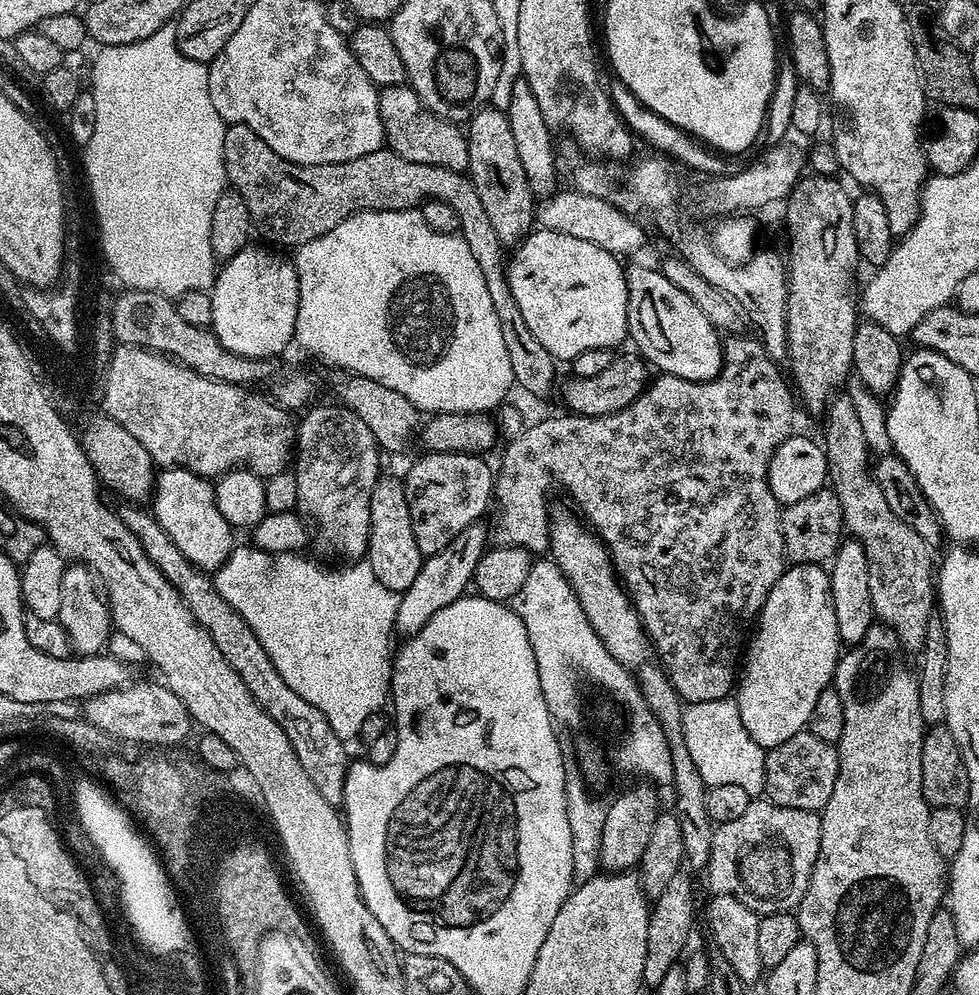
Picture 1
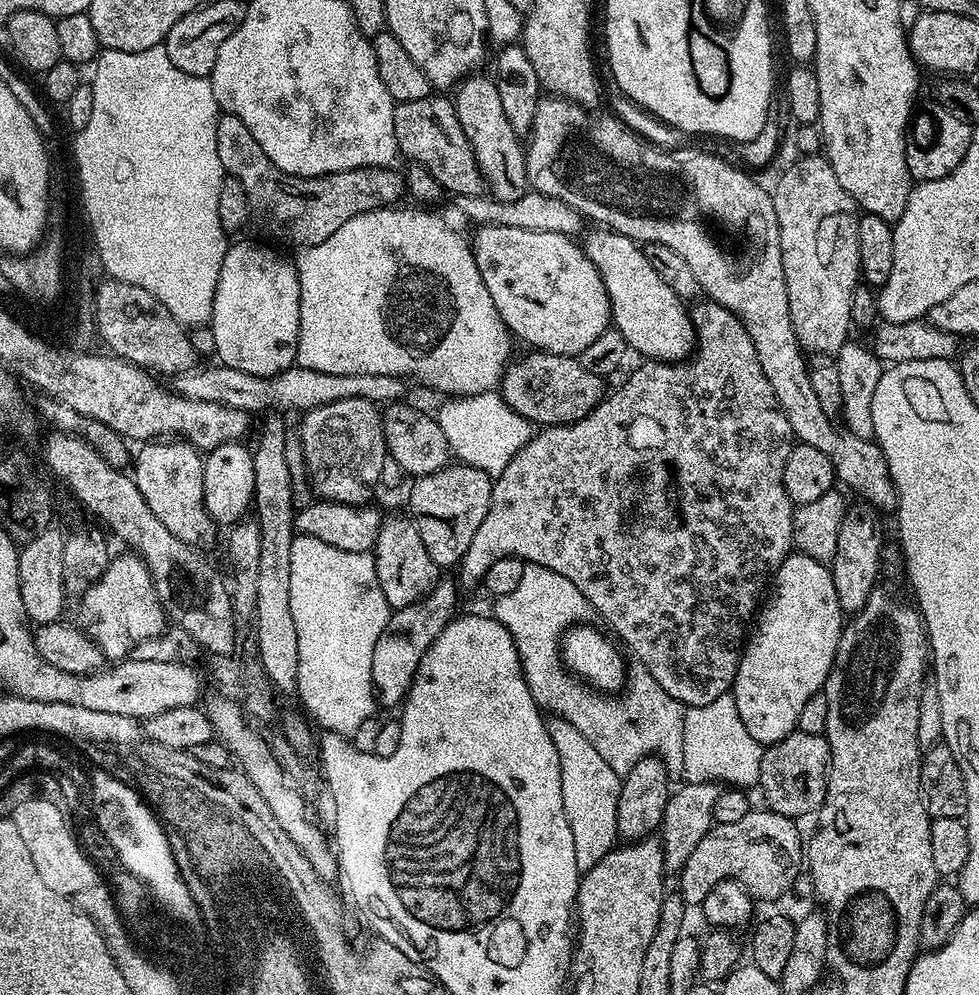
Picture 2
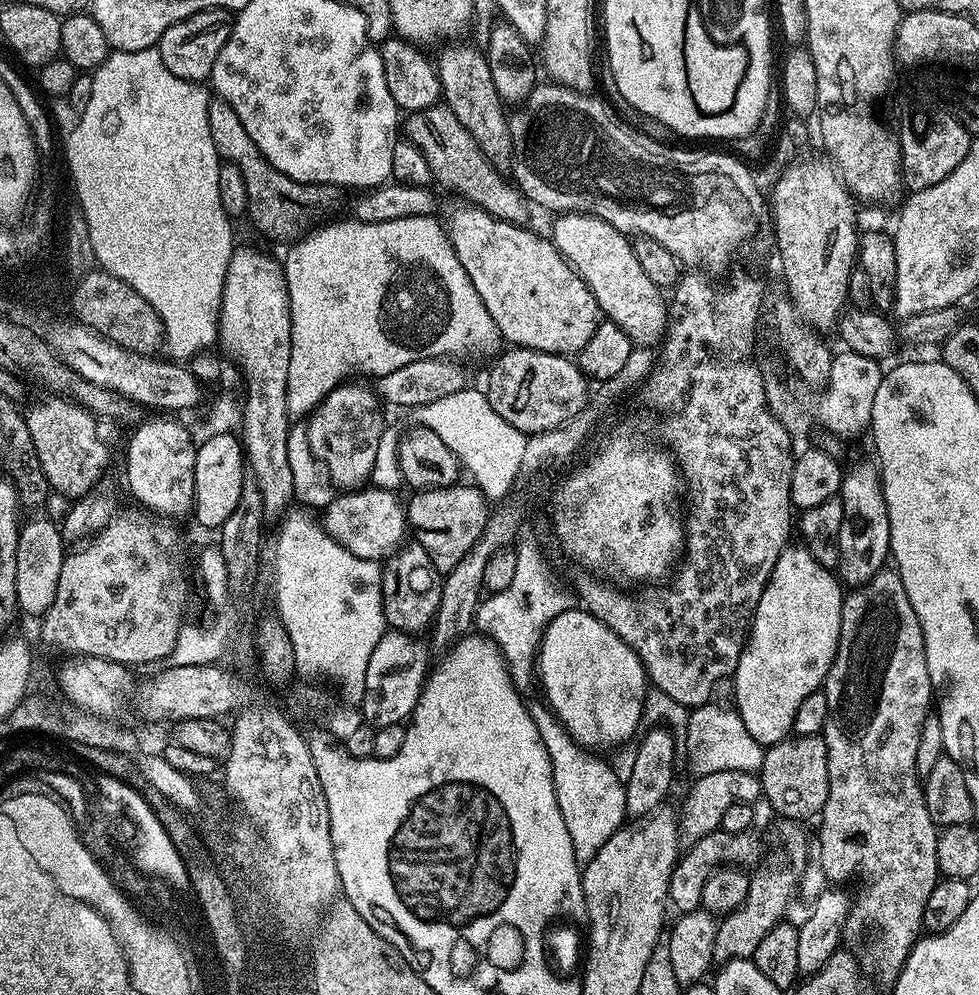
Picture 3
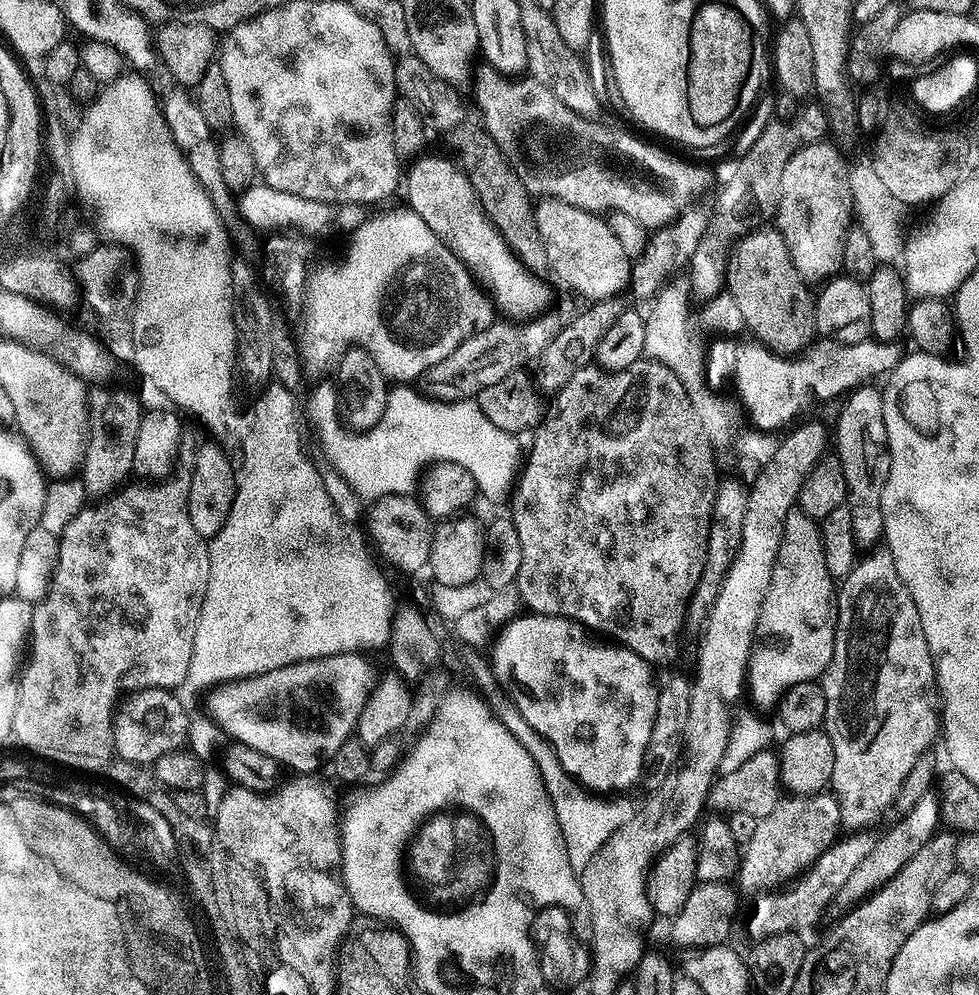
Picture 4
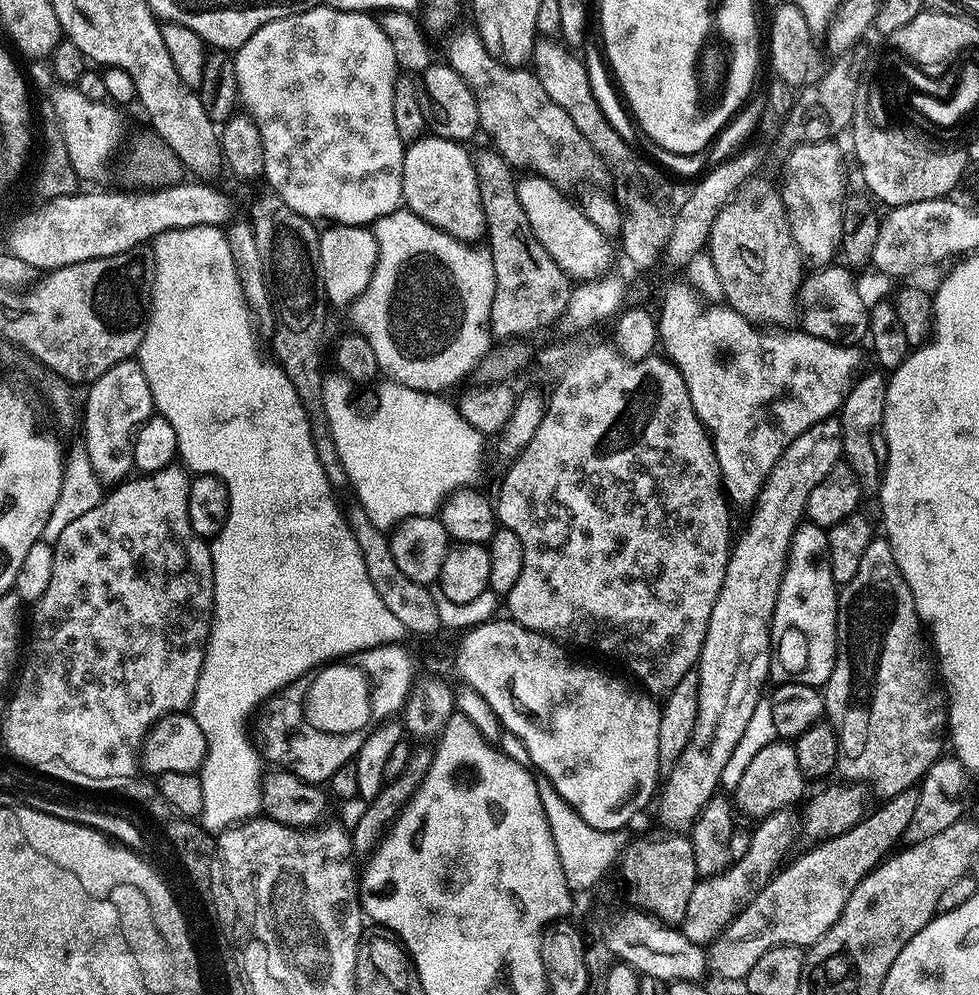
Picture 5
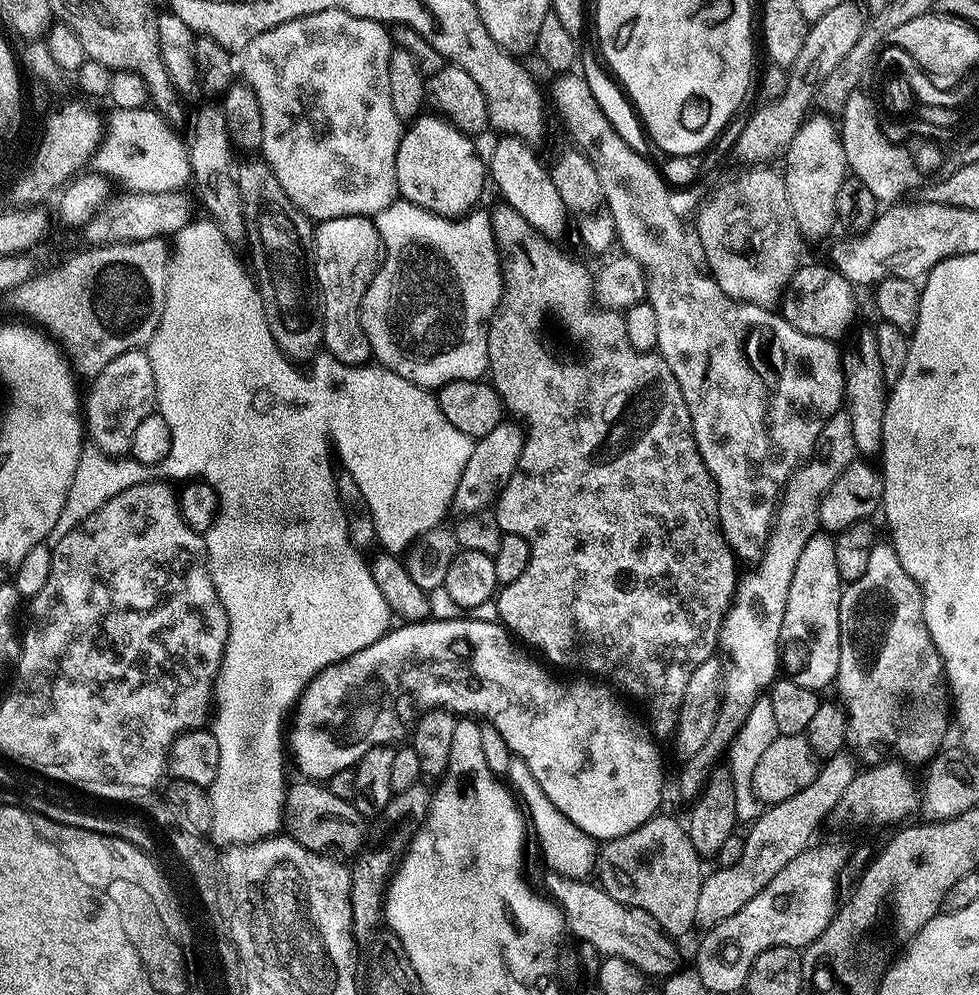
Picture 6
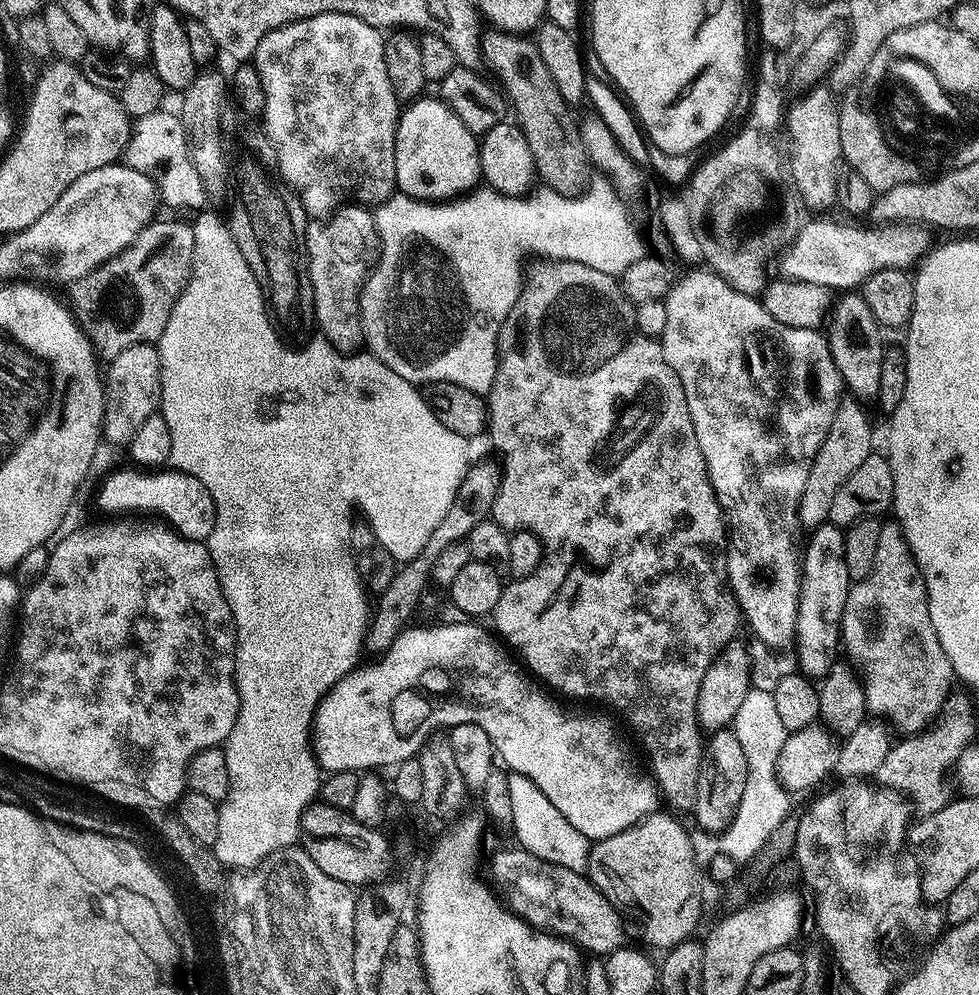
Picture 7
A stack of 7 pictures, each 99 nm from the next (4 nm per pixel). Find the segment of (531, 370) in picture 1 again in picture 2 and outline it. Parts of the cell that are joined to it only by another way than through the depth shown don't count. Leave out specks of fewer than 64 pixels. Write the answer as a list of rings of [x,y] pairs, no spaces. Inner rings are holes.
[[[227,114],[221,115],[216,133],[218,134],[218,158],[222,162],[225,173],[231,179],[242,182],[242,190],[246,190],[246,202],[254,224],[256,220],[257,226],[270,239],[285,244],[286,247],[292,248],[291,250],[318,246],[318,242],[326,242],[326,238],[330,238],[330,234],[334,234],[334,230],[338,230],[338,226],[350,222],[350,218],[354,218],[358,214],[372,212],[376,208],[387,208],[395,205],[399,201],[396,199],[400,195],[403,197],[406,192],[403,175],[399,171],[396,173],[395,167],[392,166],[387,168],[355,168],[325,176],[286,174],[286,170],[278,170],[278,166],[274,166],[274,162],[270,162],[270,158],[266,158],[262,146],[258,146],[258,142],[254,142],[254,134],[250,134],[250,130],[246,130],[242,118],[234,118]]]

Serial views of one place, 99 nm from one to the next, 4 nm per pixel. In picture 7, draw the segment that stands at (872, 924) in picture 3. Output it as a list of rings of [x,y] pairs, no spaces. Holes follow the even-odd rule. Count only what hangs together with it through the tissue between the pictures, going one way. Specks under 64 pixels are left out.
[[[895,522],[881,523],[874,570],[870,570],[864,580],[857,580],[849,587],[840,623],[840,638],[843,651],[848,651],[847,659],[862,677],[864,702],[867,711],[876,715],[873,717],[883,718],[889,725],[897,724],[904,734],[915,734],[923,732],[940,715],[940,707],[954,688],[952,663],[946,658],[946,650],[942,650],[942,642],[938,642],[934,622],[930,622],[930,606],[922,574],[899,524]]]

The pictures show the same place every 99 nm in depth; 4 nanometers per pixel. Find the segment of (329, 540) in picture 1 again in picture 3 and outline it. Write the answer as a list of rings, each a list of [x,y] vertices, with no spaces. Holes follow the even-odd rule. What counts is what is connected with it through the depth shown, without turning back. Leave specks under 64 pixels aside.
[[[345,382],[334,389],[308,422],[312,450],[328,468],[335,485],[344,490],[356,490],[369,483],[378,456],[378,442],[386,431],[379,395],[364,384],[352,383]]]

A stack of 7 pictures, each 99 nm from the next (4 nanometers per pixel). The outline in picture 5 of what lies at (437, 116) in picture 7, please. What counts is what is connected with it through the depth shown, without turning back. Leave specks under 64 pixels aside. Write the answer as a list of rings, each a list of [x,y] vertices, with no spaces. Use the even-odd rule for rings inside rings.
[[[425,134],[404,149],[402,194],[407,211],[461,242],[485,239],[484,207],[473,157],[463,143]]]

